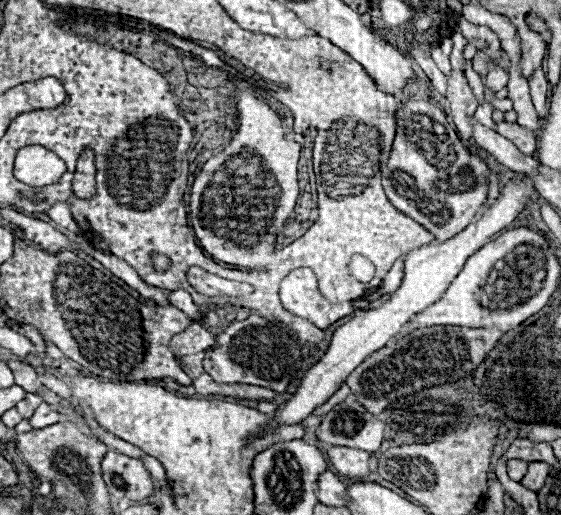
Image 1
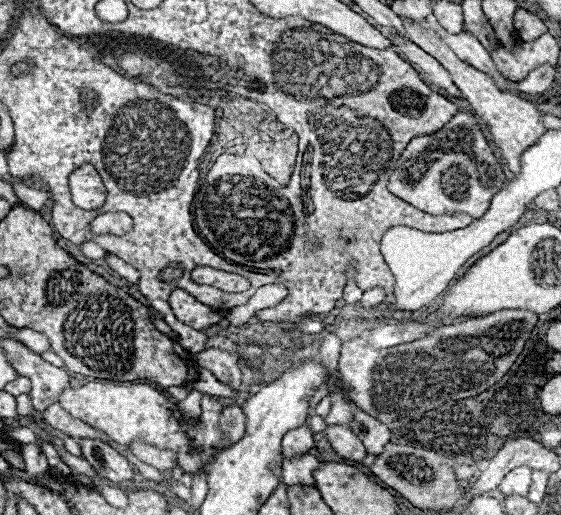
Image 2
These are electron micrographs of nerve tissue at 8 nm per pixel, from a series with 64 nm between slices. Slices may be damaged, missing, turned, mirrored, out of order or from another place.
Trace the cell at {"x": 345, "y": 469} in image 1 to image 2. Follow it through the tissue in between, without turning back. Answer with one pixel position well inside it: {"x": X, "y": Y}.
{"x": 343, "y": 442}

